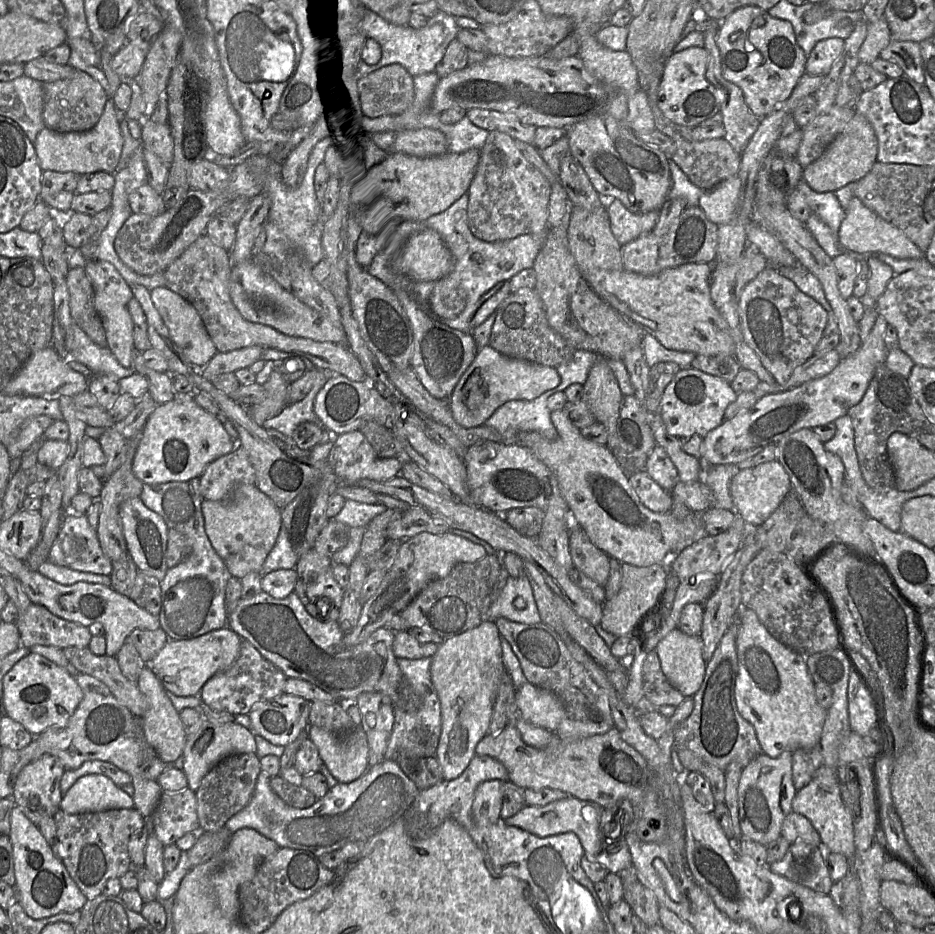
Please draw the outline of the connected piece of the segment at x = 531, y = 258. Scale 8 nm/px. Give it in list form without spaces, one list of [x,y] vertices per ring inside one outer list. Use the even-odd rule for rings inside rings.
[[[468,191],[445,211],[426,219],[425,227],[435,230],[451,251],[455,266],[447,275],[459,283],[467,292],[465,309],[454,319],[444,321],[451,328],[472,333],[478,351],[489,345],[493,318],[486,319],[472,330],[471,320],[477,310],[480,298],[496,284],[509,281],[514,275],[525,269],[532,269],[543,241],[531,235],[521,235],[511,240],[485,242],[476,238],[468,226]]]

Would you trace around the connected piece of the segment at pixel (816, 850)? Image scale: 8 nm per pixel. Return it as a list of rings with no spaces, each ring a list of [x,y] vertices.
[[[796,841],[790,845],[784,858],[770,864],[769,868],[777,875],[826,895],[830,895],[835,884],[822,845]]]

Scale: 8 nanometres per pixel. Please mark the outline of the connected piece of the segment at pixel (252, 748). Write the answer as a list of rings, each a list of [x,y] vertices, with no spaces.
[[[203,719],[199,730],[189,735],[183,750],[183,772],[188,788],[196,791],[202,778],[221,760],[234,754],[256,753],[255,736],[247,728],[235,723],[212,723]]]

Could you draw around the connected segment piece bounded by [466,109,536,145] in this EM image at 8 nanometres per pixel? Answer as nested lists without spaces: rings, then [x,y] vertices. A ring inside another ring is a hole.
[[[471,109],[466,116],[477,127],[490,131],[499,131],[509,135],[515,141],[533,145],[536,128],[523,124],[515,115],[496,111]]]

